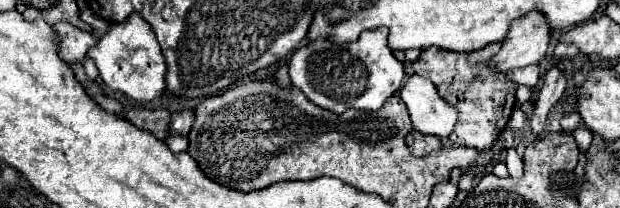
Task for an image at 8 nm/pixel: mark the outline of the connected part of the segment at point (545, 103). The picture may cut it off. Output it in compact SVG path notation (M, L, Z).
M553 68L553 70L549 70L545 74L543 84L541 84L541 88L535 94L535 108L533 108L531 116L529 116L531 130L535 134L539 134L539 132L545 130L549 108L555 106L561 100L563 92L565 92L565 86L567 86L567 78L557 68Z

